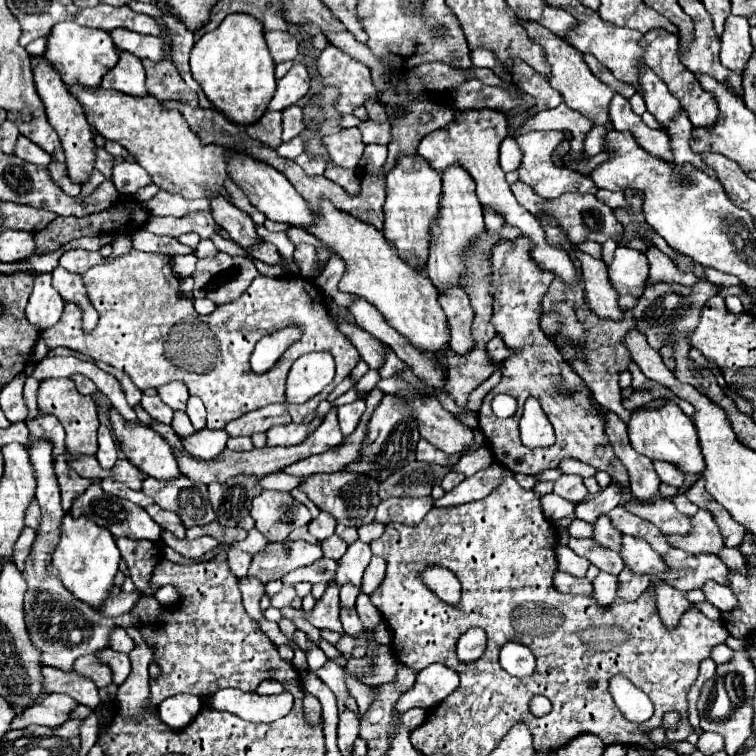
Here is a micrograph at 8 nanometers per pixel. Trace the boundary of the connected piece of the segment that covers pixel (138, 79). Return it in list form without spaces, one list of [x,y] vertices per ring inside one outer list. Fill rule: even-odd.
[[[120,52],[118,64],[102,78],[100,86],[120,90],[130,96],[148,96],[144,80],[146,80],[146,74],[140,58],[128,52]]]

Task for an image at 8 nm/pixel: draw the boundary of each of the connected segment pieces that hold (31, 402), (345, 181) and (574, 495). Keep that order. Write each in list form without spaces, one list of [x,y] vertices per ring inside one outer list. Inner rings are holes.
[[[28,376],[26,384],[24,384],[24,400],[26,400],[26,406],[28,406],[28,418],[36,418],[36,414],[38,414],[36,390],[38,390],[38,380]]]
[[[330,162],[326,166],[324,176],[330,178],[332,182],[340,184],[348,194],[352,194],[352,196],[360,194],[360,178],[358,178],[358,174],[354,170],[346,170],[346,168],[340,168],[340,166],[336,166],[336,164]]]
[[[562,474],[558,480],[556,480],[556,486],[554,486],[554,494],[570,500],[570,502],[580,502],[588,496],[588,490],[582,482],[580,476],[568,476],[568,474]]]

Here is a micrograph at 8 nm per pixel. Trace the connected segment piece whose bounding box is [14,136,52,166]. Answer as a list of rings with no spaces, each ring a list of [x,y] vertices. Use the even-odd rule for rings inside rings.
[[[20,136],[18,142],[16,142],[16,150],[14,150],[14,156],[26,160],[26,162],[32,162],[32,164],[40,164],[40,166],[48,166],[50,164],[50,156],[38,148],[34,142],[30,142],[26,136]]]

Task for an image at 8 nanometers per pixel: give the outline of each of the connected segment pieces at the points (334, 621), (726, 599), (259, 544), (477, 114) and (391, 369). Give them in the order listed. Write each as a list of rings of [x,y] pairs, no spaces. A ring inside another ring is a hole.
[[[332,584],[326,588],[324,596],[314,604],[310,612],[304,612],[304,618],[318,628],[328,628],[331,631],[342,631],[343,627],[338,618],[340,612],[340,600],[338,600],[340,586]],[[324,618],[324,620],[322,620]]]
[[[704,582],[702,592],[704,592],[704,596],[706,596],[706,602],[714,604],[714,606],[716,606],[718,610],[722,610],[722,612],[728,612],[728,610],[732,610],[732,608],[736,606],[736,596],[734,596],[734,592],[732,592],[728,586],[724,586],[724,584]]]
[[[252,528],[252,530],[248,532],[248,538],[246,538],[246,540],[236,542],[236,544],[220,544],[220,546],[218,546],[218,552],[220,552],[220,550],[230,550],[230,548],[240,548],[240,550],[244,550],[244,552],[256,554],[256,552],[264,550],[266,544],[268,544],[268,540],[266,540],[256,528]]]
[[[454,110],[454,120],[440,128],[430,132],[426,138],[420,140],[418,146],[418,154],[422,158],[426,158],[430,162],[430,166],[438,172],[444,172],[448,166],[452,166],[454,162],[460,162],[468,174],[474,178],[476,182],[476,194],[480,198],[482,204],[488,204],[492,210],[506,214],[506,222],[520,228],[520,232],[524,236],[528,236],[534,242],[534,250],[532,250],[532,258],[544,268],[554,272],[556,276],[560,276],[568,286],[574,286],[574,278],[576,278],[576,270],[574,264],[568,256],[566,250],[560,250],[556,246],[550,246],[544,238],[544,230],[538,222],[536,216],[528,214],[528,210],[524,210],[524,206],[520,206],[516,202],[516,198],[510,192],[508,182],[504,180],[504,170],[500,168],[498,156],[500,156],[500,144],[502,140],[508,136],[508,126],[506,126],[506,116],[496,112],[496,110]]]
[[[390,350],[390,354],[386,354],[386,358],[388,358],[386,364],[378,370],[382,378],[388,378],[388,376],[392,376],[392,374],[398,374],[400,370],[406,368],[406,364],[404,364],[404,362],[402,362],[402,360],[392,352],[392,350]]]

